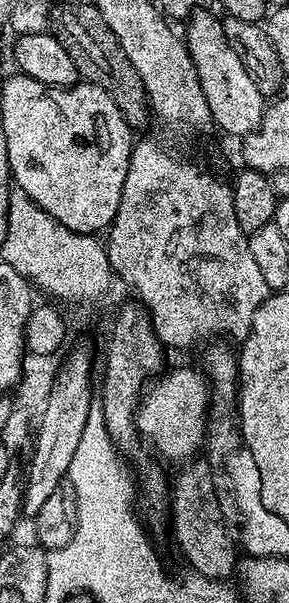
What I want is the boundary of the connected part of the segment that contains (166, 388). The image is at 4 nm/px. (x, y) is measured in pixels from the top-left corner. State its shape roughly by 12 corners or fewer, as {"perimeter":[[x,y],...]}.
{"perimeter":[[199,367],[151,381],[136,430],[164,460],[188,462],[208,427]]}

